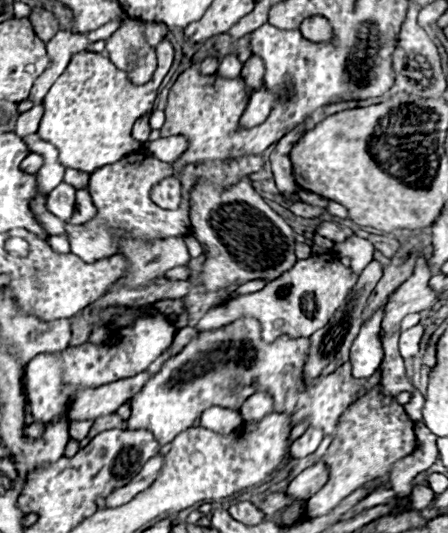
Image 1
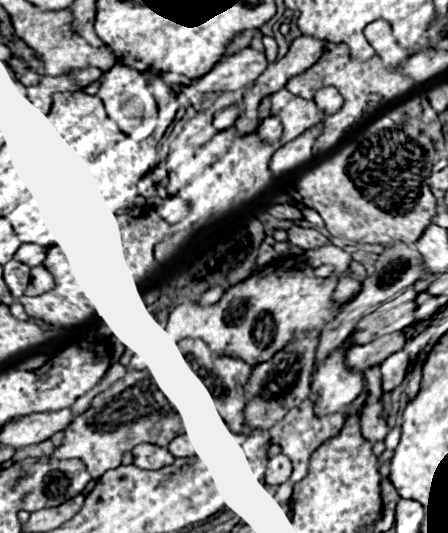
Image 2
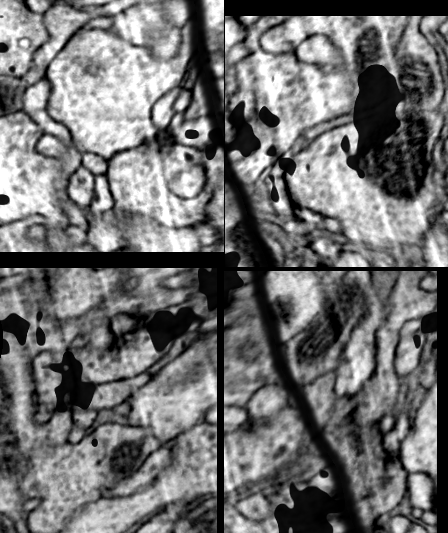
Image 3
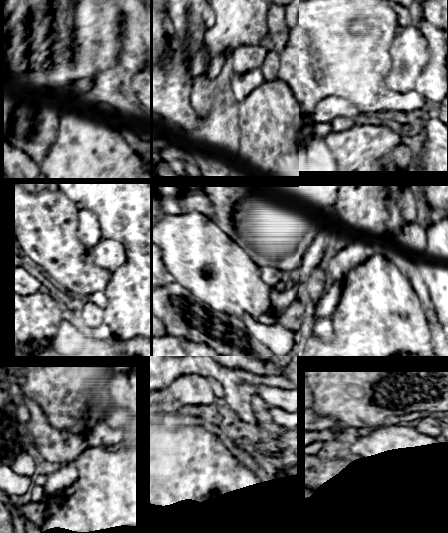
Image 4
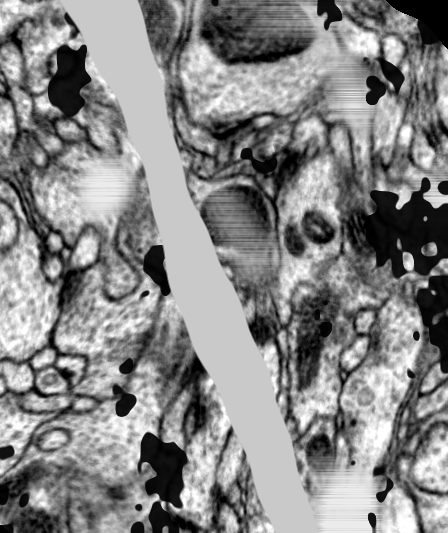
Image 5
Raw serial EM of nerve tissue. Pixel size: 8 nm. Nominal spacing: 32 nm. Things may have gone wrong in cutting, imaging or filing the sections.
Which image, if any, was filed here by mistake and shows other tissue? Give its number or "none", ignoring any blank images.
none

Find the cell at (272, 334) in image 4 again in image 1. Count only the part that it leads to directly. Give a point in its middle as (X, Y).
(359, 250)

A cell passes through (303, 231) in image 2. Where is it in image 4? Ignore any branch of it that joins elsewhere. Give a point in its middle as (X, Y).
(292, 319)

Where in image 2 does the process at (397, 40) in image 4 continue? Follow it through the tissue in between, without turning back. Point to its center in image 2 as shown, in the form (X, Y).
(129, 104)

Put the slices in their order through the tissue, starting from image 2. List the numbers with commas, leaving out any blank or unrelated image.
2, 5, 1, 3, 4

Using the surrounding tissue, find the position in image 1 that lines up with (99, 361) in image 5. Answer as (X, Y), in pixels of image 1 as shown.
(100, 224)

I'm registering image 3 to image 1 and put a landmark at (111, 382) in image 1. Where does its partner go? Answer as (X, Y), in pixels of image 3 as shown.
(113, 381)

